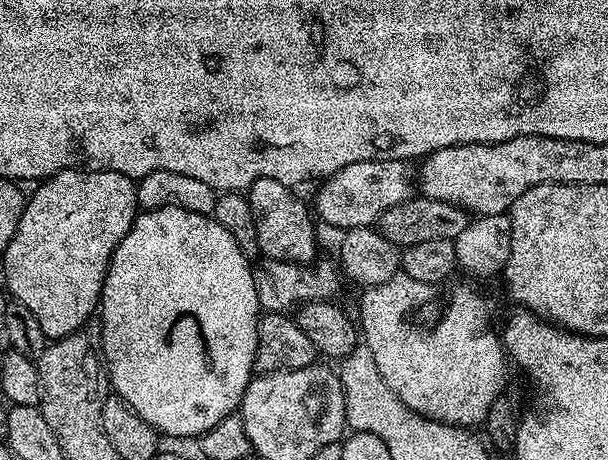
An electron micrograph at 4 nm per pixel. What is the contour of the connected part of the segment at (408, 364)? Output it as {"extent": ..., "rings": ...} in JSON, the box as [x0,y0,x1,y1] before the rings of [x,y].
{"extent":[357,270,506,430],"rings":[[[399,270],[388,282],[380,282],[376,286],[365,289],[362,300],[357,301],[357,323],[360,325],[361,339],[372,350],[372,358],[376,362],[376,370],[380,370],[380,378],[388,382],[388,390],[417,412],[419,416],[427,416],[429,420],[438,420],[441,424],[452,424],[467,430],[473,424],[481,425],[485,421],[488,410],[492,410],[492,402],[502,395],[502,387],[506,384],[506,349],[497,331],[490,332],[486,326],[486,300],[478,292],[470,288],[458,288],[450,296],[442,317],[435,322],[434,328],[421,332],[406,315],[417,304],[426,300],[427,285],[408,278],[408,274]]]}

